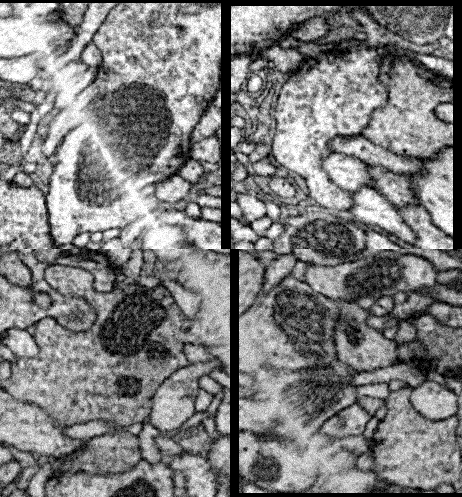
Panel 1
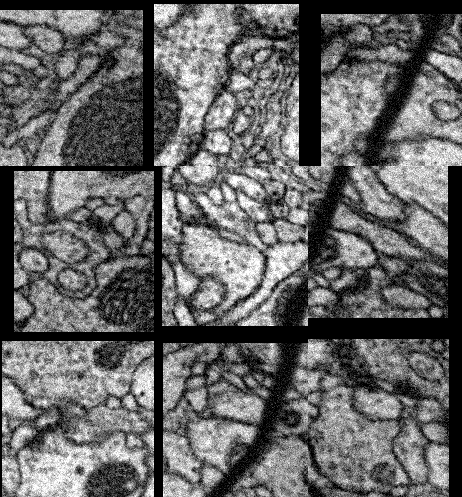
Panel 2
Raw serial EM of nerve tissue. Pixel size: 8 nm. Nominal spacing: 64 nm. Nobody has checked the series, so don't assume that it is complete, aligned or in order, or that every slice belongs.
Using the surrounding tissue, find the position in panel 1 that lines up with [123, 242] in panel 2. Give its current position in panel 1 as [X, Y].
[121, 271]

